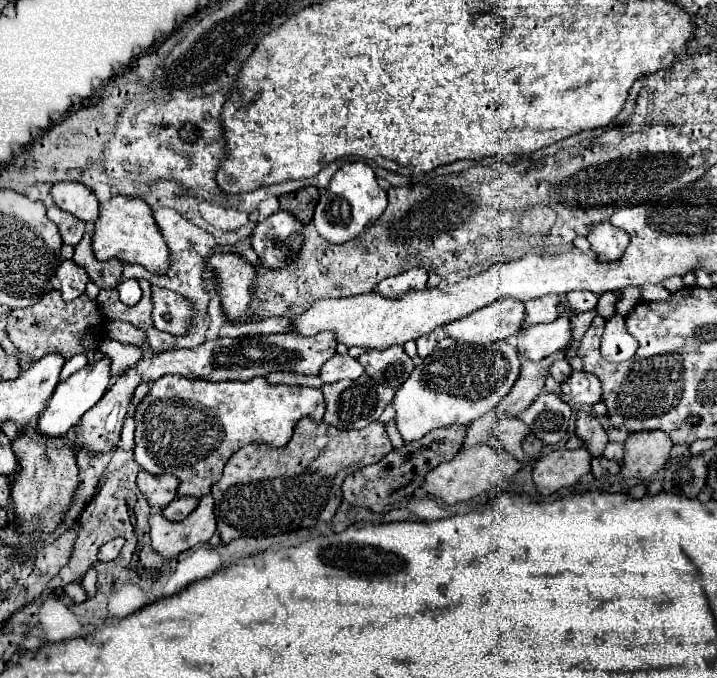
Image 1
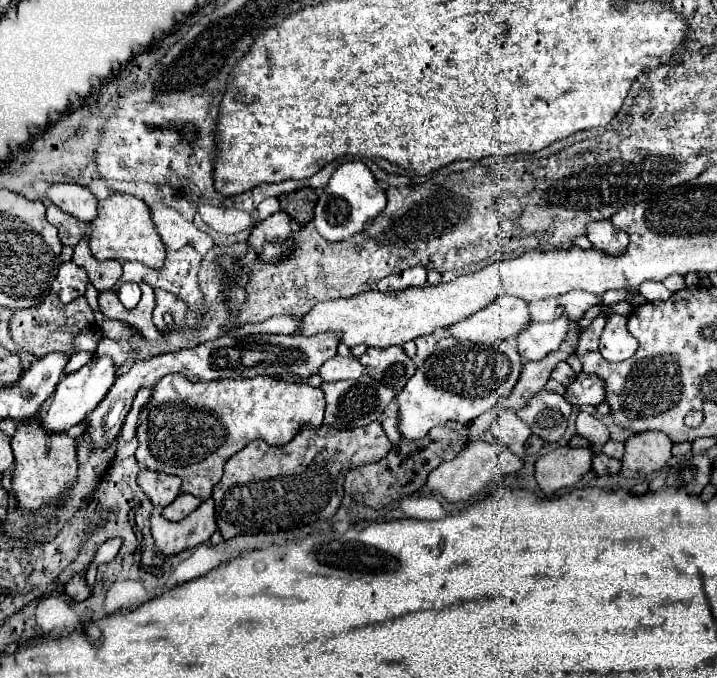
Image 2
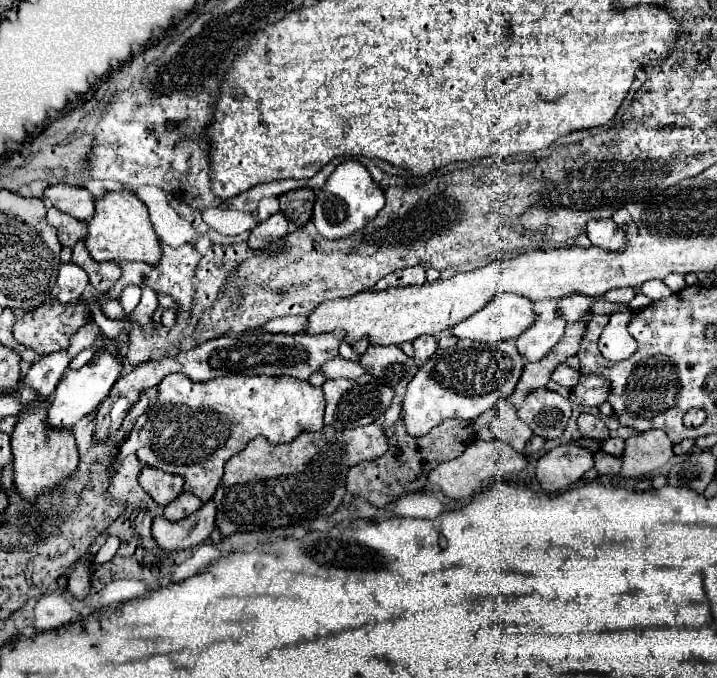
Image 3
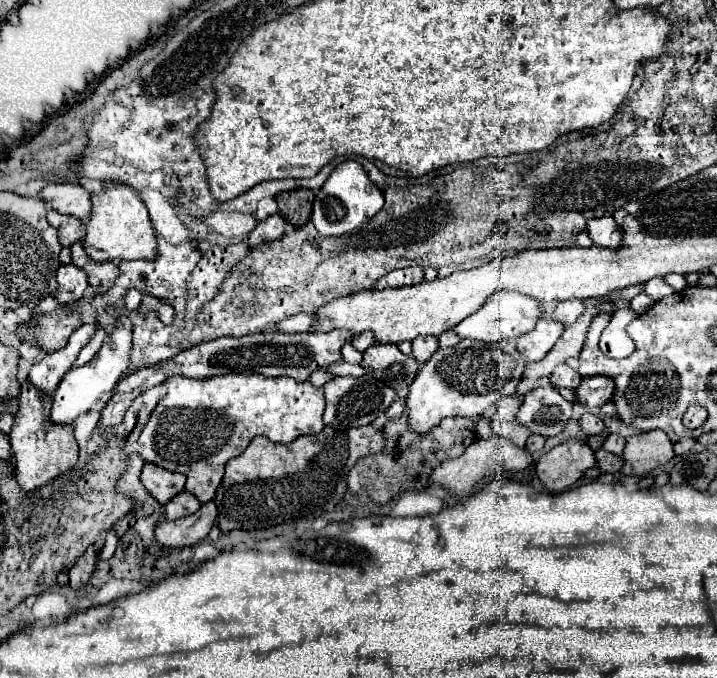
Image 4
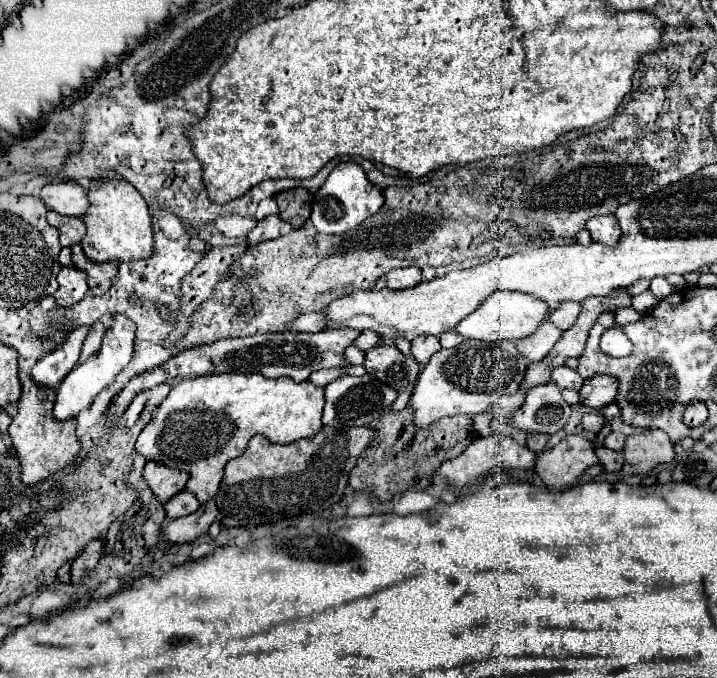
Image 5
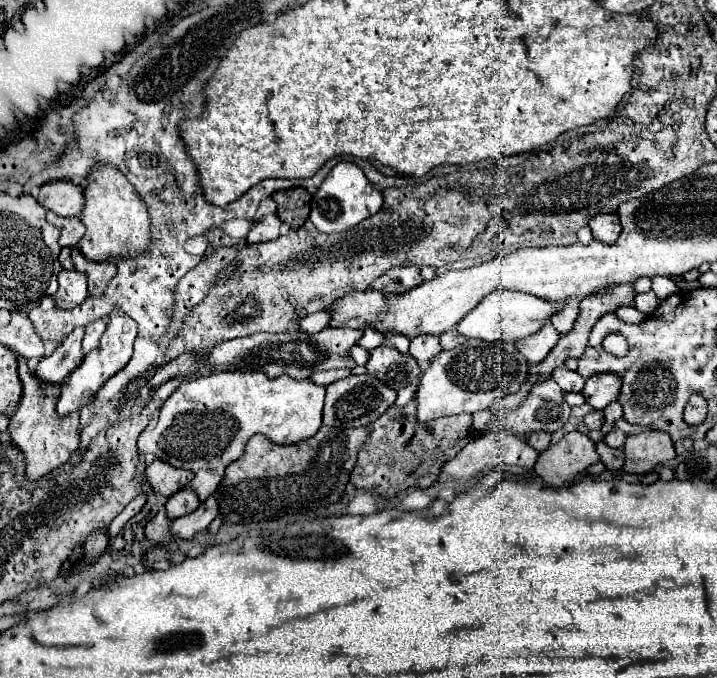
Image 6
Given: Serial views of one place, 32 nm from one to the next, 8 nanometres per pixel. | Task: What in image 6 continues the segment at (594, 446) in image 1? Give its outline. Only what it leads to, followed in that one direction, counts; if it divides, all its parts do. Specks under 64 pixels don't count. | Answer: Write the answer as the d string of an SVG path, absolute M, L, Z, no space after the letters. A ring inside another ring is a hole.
M594 410L594 412L586 414L586 416L584 416L584 424L586 424L588 430L600 430L602 424L604 424L604 414L602 414L602 410Z

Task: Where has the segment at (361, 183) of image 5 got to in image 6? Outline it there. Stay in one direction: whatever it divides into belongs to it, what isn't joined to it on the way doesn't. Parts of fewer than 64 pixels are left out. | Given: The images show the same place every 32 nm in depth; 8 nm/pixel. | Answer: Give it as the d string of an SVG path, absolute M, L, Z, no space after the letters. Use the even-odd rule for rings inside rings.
M342 160L330 170L326 180L314 194L310 202L310 210L312 210L310 220L318 228L318 232L326 232L326 234L346 232L358 226L362 220L376 214L380 208L382 208L382 194L368 182L364 172L354 162Z

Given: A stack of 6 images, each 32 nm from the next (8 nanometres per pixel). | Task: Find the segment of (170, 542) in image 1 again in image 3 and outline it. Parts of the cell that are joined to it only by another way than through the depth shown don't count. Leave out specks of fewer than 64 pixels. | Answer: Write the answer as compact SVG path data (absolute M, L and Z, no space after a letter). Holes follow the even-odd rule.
M212 500L204 502L200 510L196 510L194 514L186 516L180 522L170 522L160 514L156 514L152 520L152 536L156 544L166 552L194 548L210 538L212 530L216 528L214 516L216 506Z

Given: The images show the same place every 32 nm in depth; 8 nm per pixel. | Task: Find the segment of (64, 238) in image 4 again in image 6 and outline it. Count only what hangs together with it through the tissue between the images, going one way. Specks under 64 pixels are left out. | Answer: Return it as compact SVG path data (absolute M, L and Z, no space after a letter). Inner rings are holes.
M48 212L48 224L56 226L60 230L60 244L74 248L80 238L84 236L84 224L80 218L62 218L54 212Z

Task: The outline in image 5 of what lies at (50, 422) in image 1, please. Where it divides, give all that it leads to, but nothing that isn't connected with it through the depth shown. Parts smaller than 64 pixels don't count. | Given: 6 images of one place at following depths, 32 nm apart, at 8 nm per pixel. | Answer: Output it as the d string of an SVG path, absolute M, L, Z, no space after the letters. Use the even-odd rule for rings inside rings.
M114 314L114 322L110 326L110 330L106 330L106 336L102 340L102 348L88 358L84 364L74 366L70 370L70 374L62 380L60 388L56 390L56 402L54 402L54 418L64 422L70 418L76 418L82 410L90 408L94 398L112 386L112 382L116 380L116 376L128 366L130 358L132 358L132 348L134 348L134 330L136 324L132 324L130 318L122 316L122 314Z

